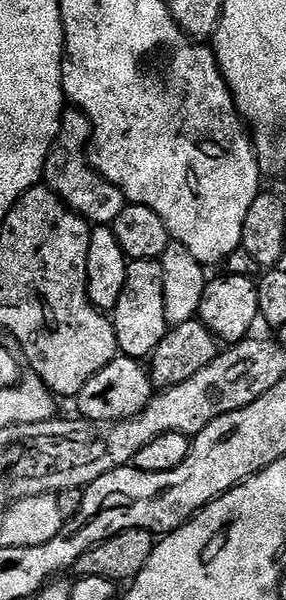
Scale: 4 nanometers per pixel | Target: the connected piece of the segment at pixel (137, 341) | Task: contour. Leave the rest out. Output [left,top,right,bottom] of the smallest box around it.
[111,260,171,357]

